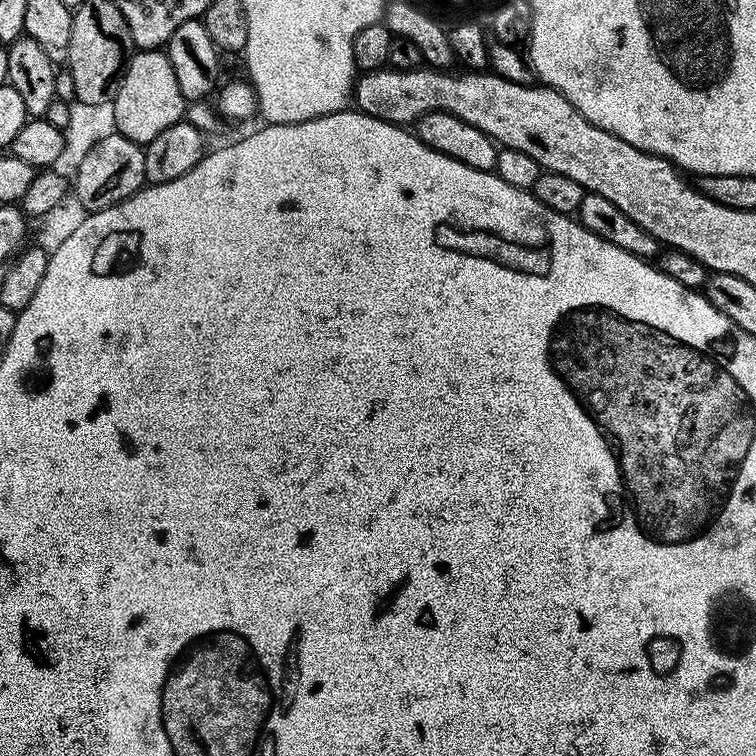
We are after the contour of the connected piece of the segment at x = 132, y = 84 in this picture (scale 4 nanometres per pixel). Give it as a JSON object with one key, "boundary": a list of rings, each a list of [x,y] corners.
{"boundary":[[[140,50],[129,59],[124,69],[120,88],[110,105],[110,111],[116,119],[115,131],[119,135],[147,146],[151,140],[158,138],[158,134],[162,134],[162,130],[166,130],[166,126],[181,123],[183,116],[180,115],[183,114],[184,107],[186,101],[182,90],[178,90],[178,78],[167,55],[160,50]]]}

